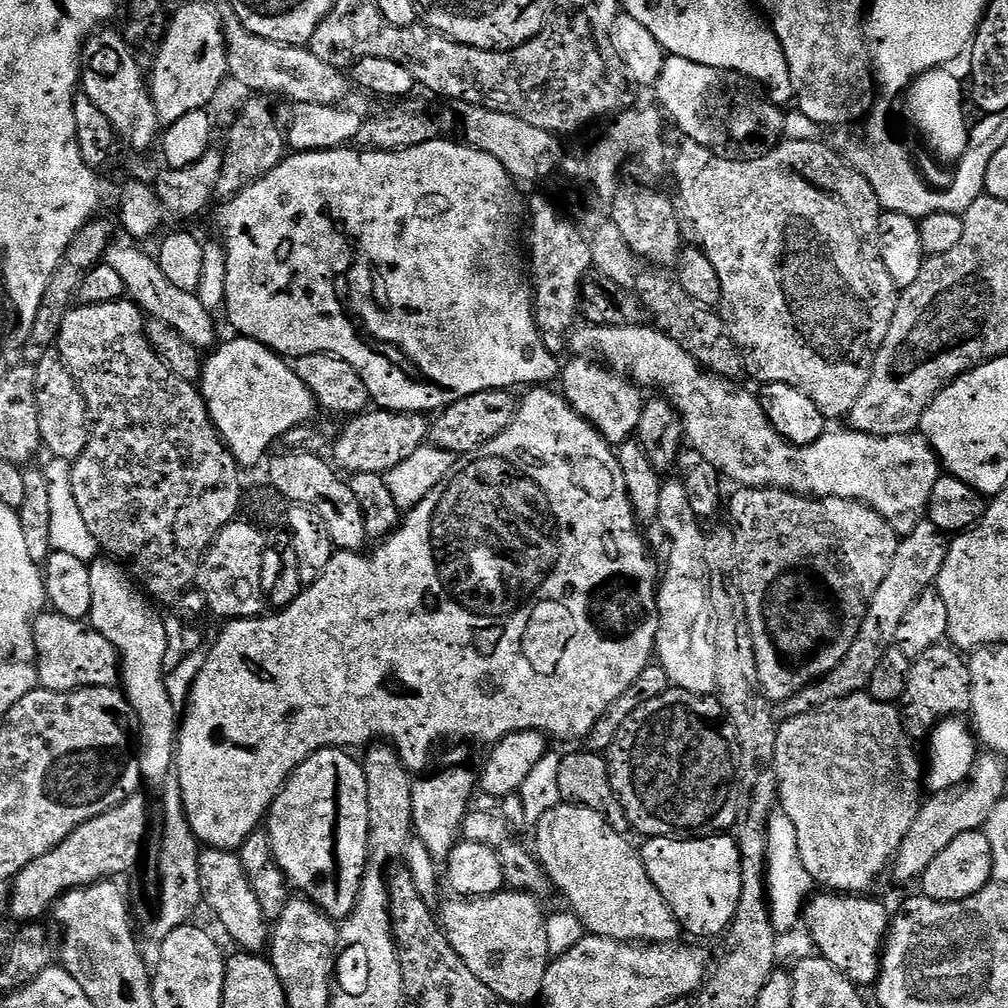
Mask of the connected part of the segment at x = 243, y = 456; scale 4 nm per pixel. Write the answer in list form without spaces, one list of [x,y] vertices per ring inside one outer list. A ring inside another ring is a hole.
[[[232,338],[219,345],[211,353],[212,357],[203,361],[198,387],[204,401],[208,403],[208,413],[221,438],[232,452],[241,469],[252,468],[268,452],[272,443],[279,441],[292,428],[307,424],[313,419],[312,411],[317,411],[316,399],[298,378],[295,367],[278,352],[271,352],[265,344],[247,338]]]

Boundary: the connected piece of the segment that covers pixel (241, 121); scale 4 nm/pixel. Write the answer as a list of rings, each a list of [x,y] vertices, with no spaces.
[[[256,94],[244,104],[240,117],[232,124],[228,132],[228,141],[222,145],[224,165],[222,166],[222,178],[218,178],[216,196],[221,201],[230,200],[237,196],[243,188],[258,182],[270,170],[274,170],[286,155],[286,132],[276,121],[272,113],[273,101],[267,95]]]

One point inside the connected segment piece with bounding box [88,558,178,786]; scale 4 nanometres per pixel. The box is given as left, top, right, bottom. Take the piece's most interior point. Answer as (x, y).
(122, 612)

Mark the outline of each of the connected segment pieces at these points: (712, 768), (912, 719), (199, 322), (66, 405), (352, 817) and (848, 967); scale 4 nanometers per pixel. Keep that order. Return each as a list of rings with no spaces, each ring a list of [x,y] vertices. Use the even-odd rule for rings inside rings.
[[[674,687],[667,691],[638,706],[618,730],[614,746],[608,748],[606,759],[614,794],[629,825],[637,828],[641,837],[699,838],[727,833],[738,815],[738,745],[734,726],[715,695],[699,696]]]
[[[941,642],[912,660],[910,678],[902,701],[904,730],[913,741],[931,737],[935,728],[949,718],[960,718],[972,710],[972,679],[968,661],[955,647]]]
[[[112,244],[106,251],[104,262],[121,275],[125,291],[132,302],[143,308],[151,319],[162,321],[174,328],[199,351],[213,349],[218,339],[216,340],[216,322],[213,318],[215,315],[211,309],[202,305],[197,293],[184,291],[169,282],[153,255],[148,256],[134,248],[135,245],[129,245]],[[206,348],[208,349],[205,350]]]
[[[45,351],[39,358],[36,369],[36,401],[40,411],[40,429],[44,439],[43,447],[58,459],[74,462],[86,450],[90,431],[88,408],[84,405],[84,396],[74,382],[70,370],[64,365],[59,351]]]
[[[323,748],[292,772],[292,779],[276,796],[266,817],[266,831],[274,858],[289,885],[305,900],[314,901],[326,915],[346,918],[354,910],[360,881],[368,866],[368,791],[359,759],[342,748]]]
[[[824,894],[809,899],[802,917],[816,943],[815,951],[830,961],[839,972],[846,974],[857,986],[875,985],[880,979],[882,949],[890,929],[890,912],[876,900],[864,894]]]

